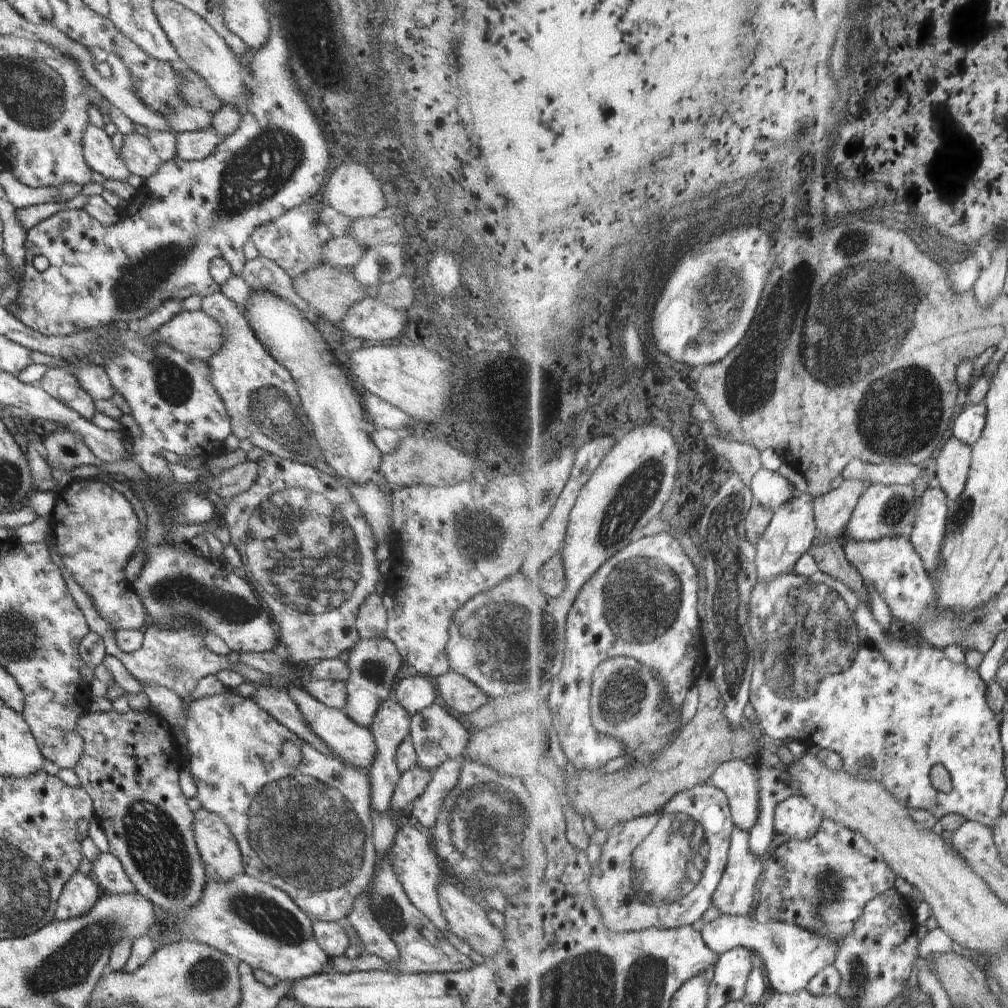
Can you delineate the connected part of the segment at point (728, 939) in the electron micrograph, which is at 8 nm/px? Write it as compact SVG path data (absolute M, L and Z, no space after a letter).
M722 915L701 928L704 940L719 956L738 946L751 949L761 954L766 962L766 974L775 992L796 994L807 989L814 977L827 966L837 961L840 946L836 939L831 939L818 931L784 921L760 922L755 916Z

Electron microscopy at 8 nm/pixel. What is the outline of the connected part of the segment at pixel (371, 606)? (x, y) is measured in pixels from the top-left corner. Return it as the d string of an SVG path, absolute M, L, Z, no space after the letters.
M375 592L366 597L359 606L356 622L360 639L371 641L384 637L387 629L387 612L382 597Z

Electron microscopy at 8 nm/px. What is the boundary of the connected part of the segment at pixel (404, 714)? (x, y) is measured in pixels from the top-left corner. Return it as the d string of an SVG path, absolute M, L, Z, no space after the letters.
M385 700L369 726L377 753L372 766L368 769L371 790L371 804L379 813L389 812L392 808L391 798L398 784L401 773L397 767L397 748L406 740L410 740L411 714L397 701Z

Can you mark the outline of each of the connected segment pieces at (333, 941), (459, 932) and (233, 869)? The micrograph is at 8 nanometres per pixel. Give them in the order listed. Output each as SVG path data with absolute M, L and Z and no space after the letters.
M311 921L311 923L316 942L330 960L344 955L346 948L349 947L349 936L339 922Z
M446 882L443 885L439 885L439 903L443 910L449 932L458 936L460 940L466 942L471 949L478 954L482 954L485 959L496 956L503 949L504 939L501 930L494 926L486 911L472 898L464 895L455 887L454 882Z
M201 806L194 813L193 831L208 880L228 882L244 874L237 840L220 816Z

